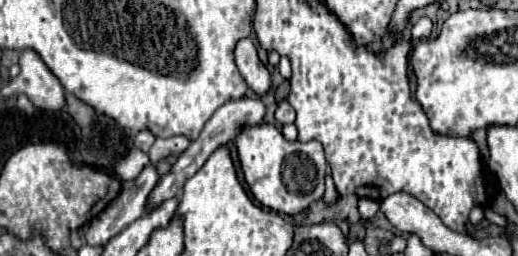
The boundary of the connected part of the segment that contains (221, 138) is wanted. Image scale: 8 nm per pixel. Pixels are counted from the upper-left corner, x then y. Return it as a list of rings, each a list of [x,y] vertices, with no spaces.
[[[241,97],[241,99],[237,99],[237,101],[229,101],[229,103],[221,105],[221,107],[213,113],[213,117],[207,121],[207,125],[205,125],[205,129],[201,131],[201,135],[189,145],[189,149],[187,149],[185,153],[179,155],[179,159],[177,159],[177,163],[173,165],[171,173],[167,173],[167,175],[161,177],[161,181],[157,183],[157,187],[153,189],[153,193],[151,193],[151,197],[149,197],[149,205],[157,205],[157,203],[165,201],[165,197],[173,197],[173,193],[179,193],[179,189],[185,185],[185,181],[187,181],[191,175],[195,175],[195,173],[203,167],[203,163],[209,159],[209,155],[211,155],[215,149],[219,149],[219,147],[223,147],[225,143],[229,143],[229,141],[239,133],[241,125],[257,125],[257,123],[261,123],[261,121],[263,121],[263,115],[265,115],[265,103],[261,101],[261,97]]]

